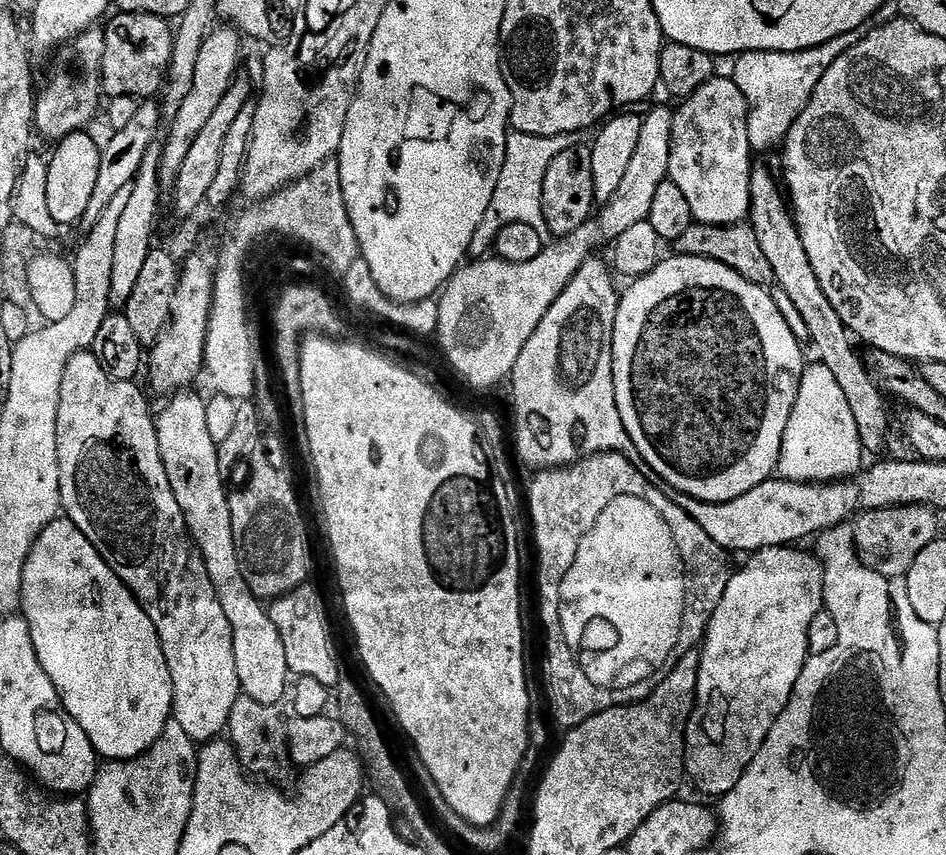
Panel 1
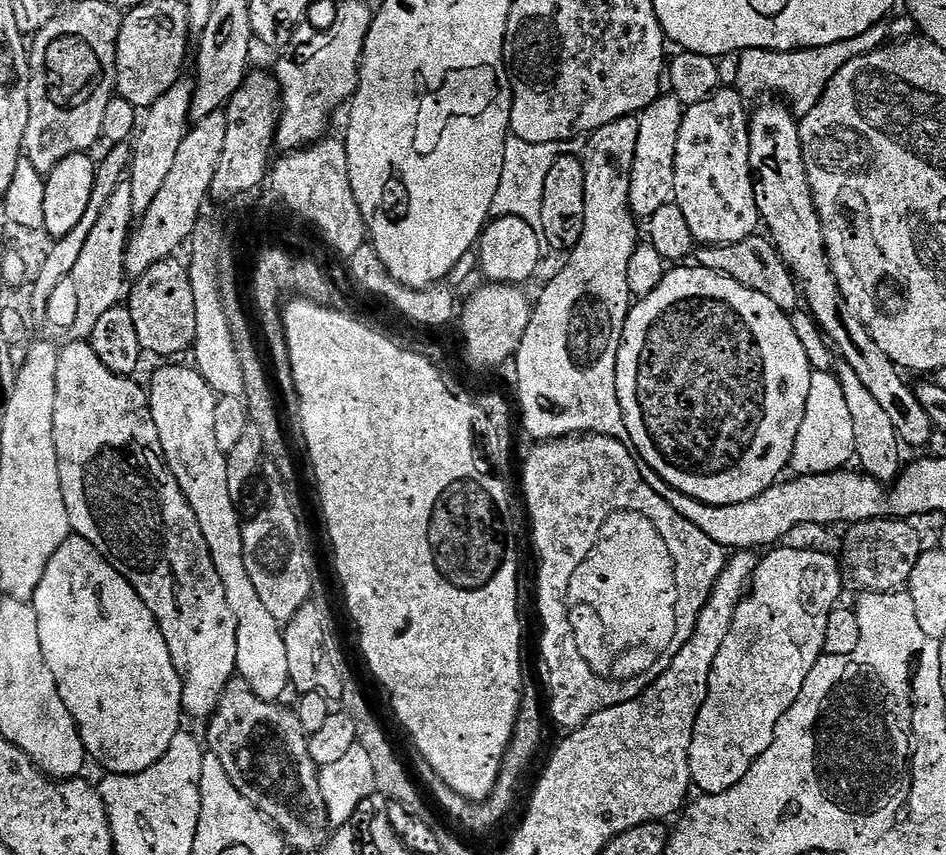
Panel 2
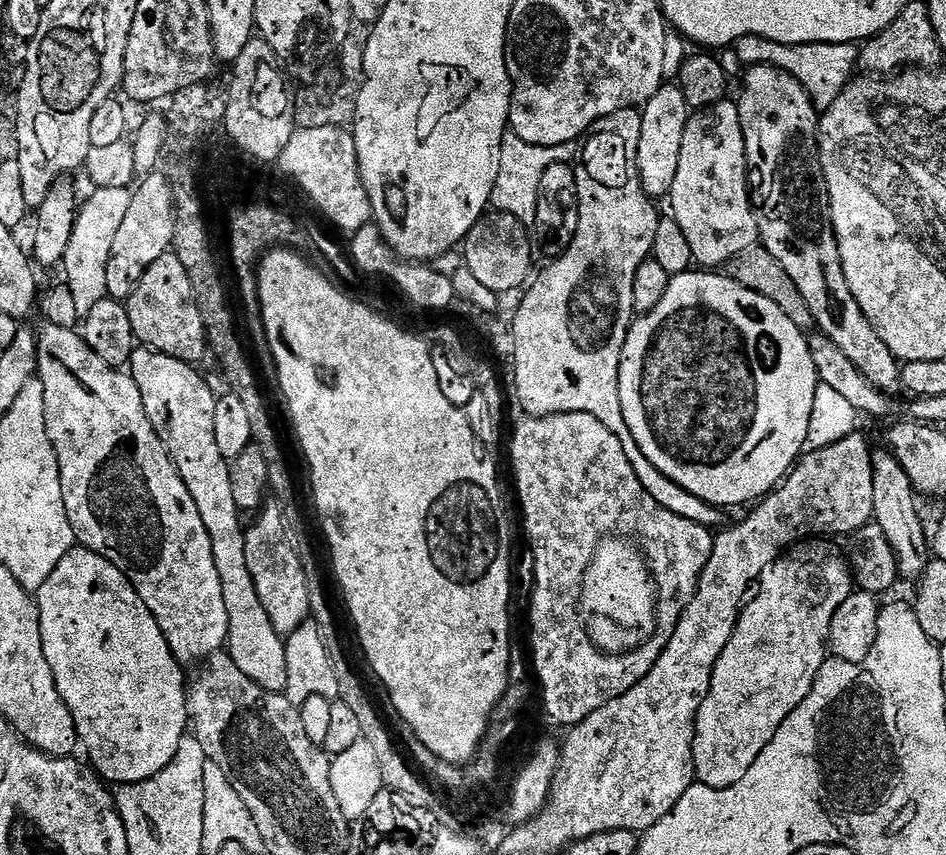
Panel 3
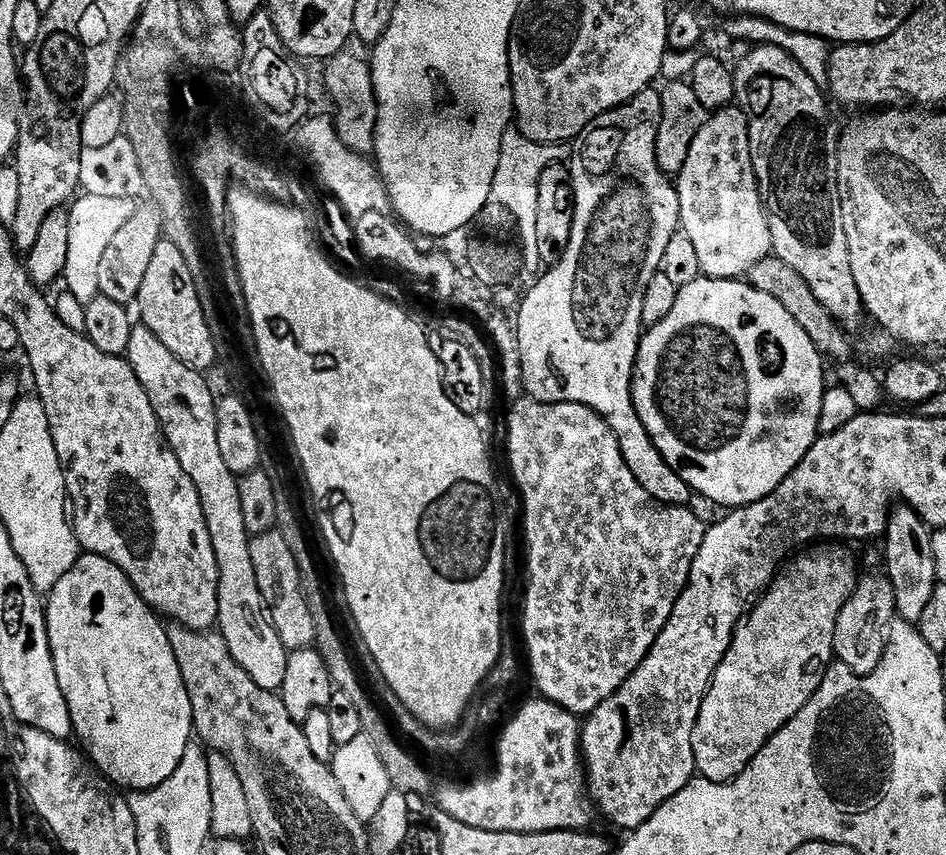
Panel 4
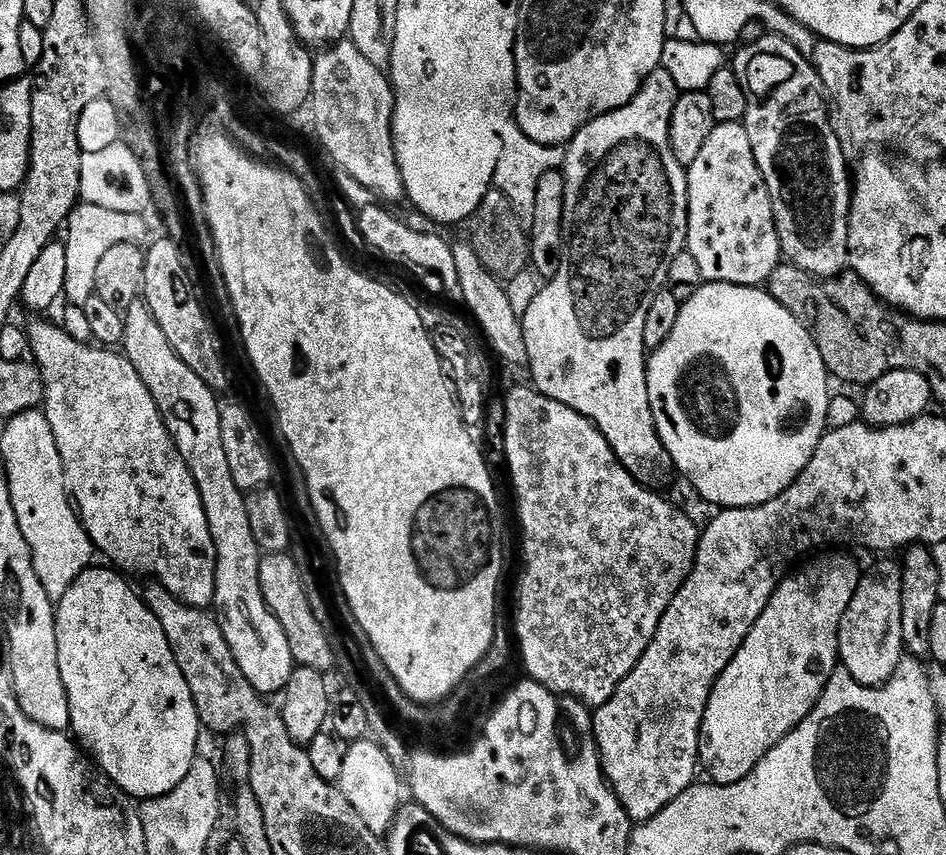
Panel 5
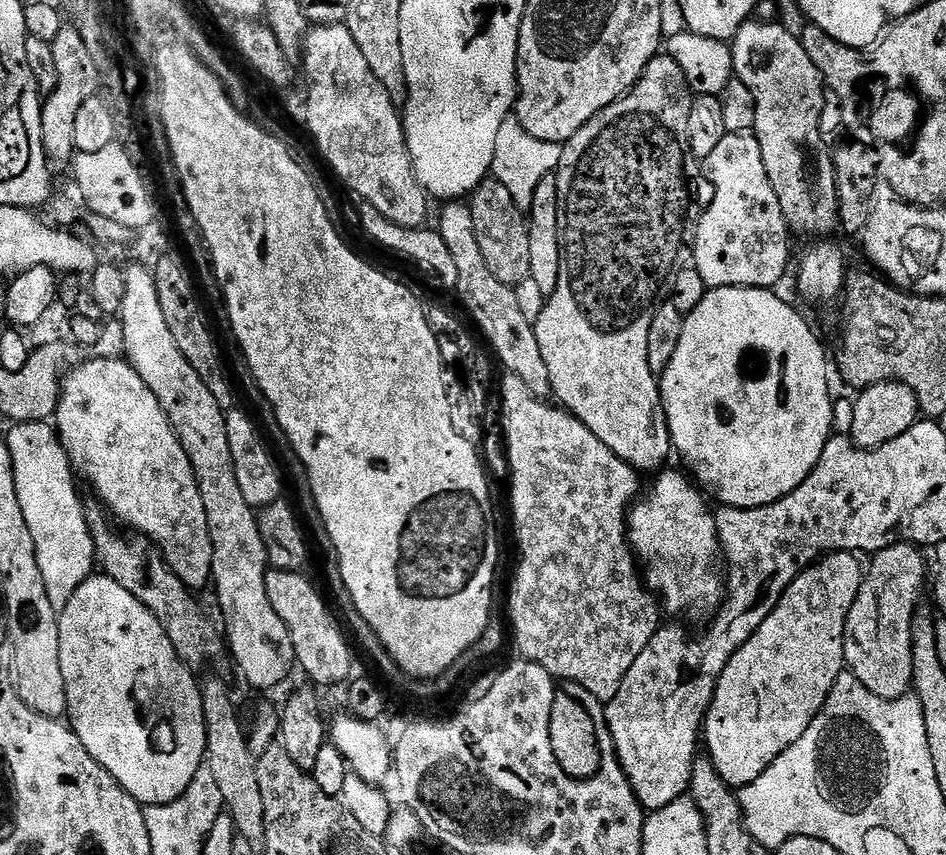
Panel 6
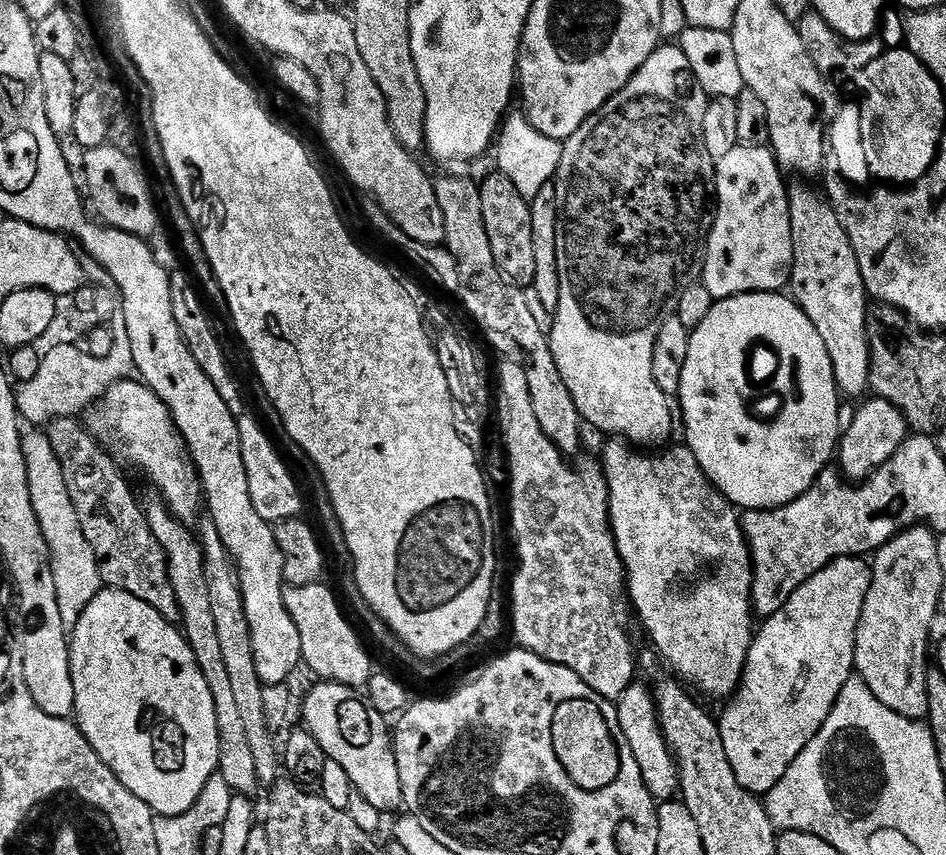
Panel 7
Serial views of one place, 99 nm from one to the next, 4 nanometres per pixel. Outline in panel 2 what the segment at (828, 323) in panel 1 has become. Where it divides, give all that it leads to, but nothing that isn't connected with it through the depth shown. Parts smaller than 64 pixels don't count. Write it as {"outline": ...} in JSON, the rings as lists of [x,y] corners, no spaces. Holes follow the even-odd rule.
{"outline":[[[837,363],[834,374],[840,379],[842,394],[846,394],[846,406],[850,409],[850,419],[854,421],[855,459],[860,460],[859,467],[874,479],[891,485],[902,471],[902,463],[900,464],[902,441],[898,430],[894,430],[894,425],[890,422],[890,417],[886,415],[886,410],[882,410],[879,402],[870,395],[870,390],[862,386],[858,374],[854,374],[854,370],[848,364]]]}

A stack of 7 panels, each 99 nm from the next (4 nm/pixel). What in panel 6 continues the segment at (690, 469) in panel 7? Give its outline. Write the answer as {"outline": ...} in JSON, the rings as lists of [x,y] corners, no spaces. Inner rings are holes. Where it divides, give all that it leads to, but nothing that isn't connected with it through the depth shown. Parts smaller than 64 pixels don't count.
{"outline":[[[661,471],[653,479],[657,480],[652,489],[633,503],[627,518],[628,542],[642,565],[647,587],[662,601],[663,611],[672,615],[669,617],[680,618],[676,616],[689,612],[708,618],[726,595],[725,577],[716,569],[716,559],[722,556],[716,517],[704,501],[705,493],[683,471],[668,471]]]}

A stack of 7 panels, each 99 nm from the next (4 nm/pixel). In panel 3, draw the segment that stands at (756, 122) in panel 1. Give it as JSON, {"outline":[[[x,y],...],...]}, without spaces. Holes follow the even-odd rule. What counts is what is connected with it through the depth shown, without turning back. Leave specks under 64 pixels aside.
{"outline":[[[747,36],[737,40],[734,49],[744,66],[769,64],[790,73],[812,95],[812,105],[820,114],[834,104],[834,98],[853,79],[860,63],[860,48],[856,44],[779,44],[761,36]]]}

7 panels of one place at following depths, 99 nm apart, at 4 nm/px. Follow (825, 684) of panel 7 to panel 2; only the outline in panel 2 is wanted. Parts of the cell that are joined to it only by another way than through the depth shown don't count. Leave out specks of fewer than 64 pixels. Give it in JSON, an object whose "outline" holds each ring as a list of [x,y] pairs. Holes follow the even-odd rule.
{"outline":[[[773,547],[759,557],[750,587],[730,622],[730,632],[722,638],[718,658],[714,658],[706,702],[702,702],[702,710],[698,710],[698,718],[694,722],[690,774],[693,785],[709,796],[738,786],[738,782],[746,778],[752,763],[767,750],[770,742],[774,742],[774,730],[782,714],[794,706],[802,694],[802,686],[806,686],[806,678],[810,678],[810,670],[814,670],[820,657],[825,655],[828,619],[841,603],[840,587],[844,580],[840,577],[842,564],[837,557],[836,561],[830,553],[815,552],[812,548],[784,547]]]}

